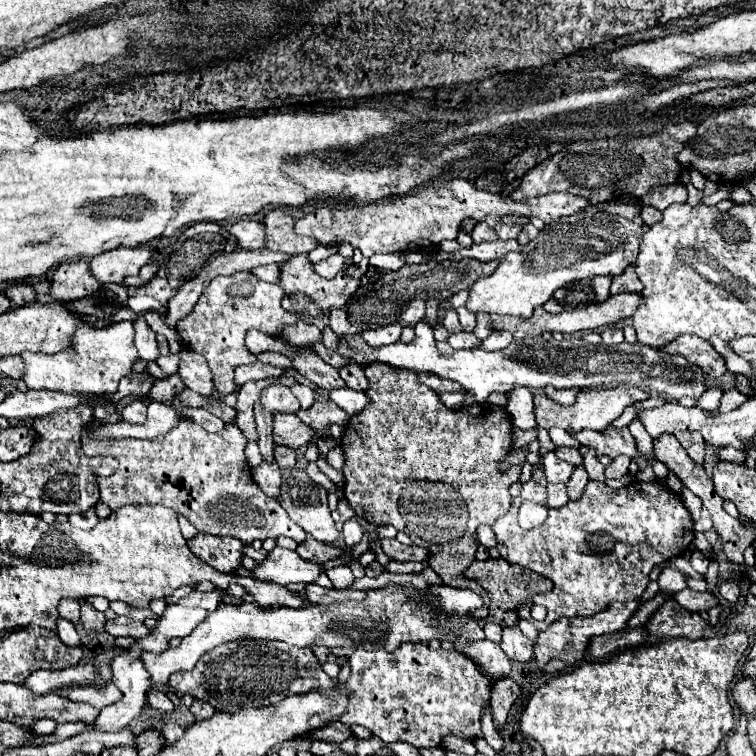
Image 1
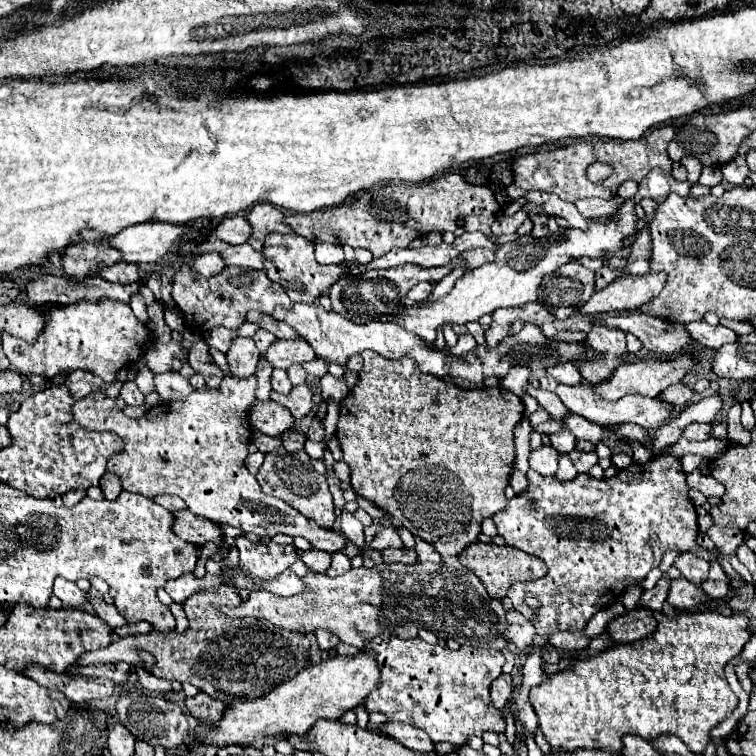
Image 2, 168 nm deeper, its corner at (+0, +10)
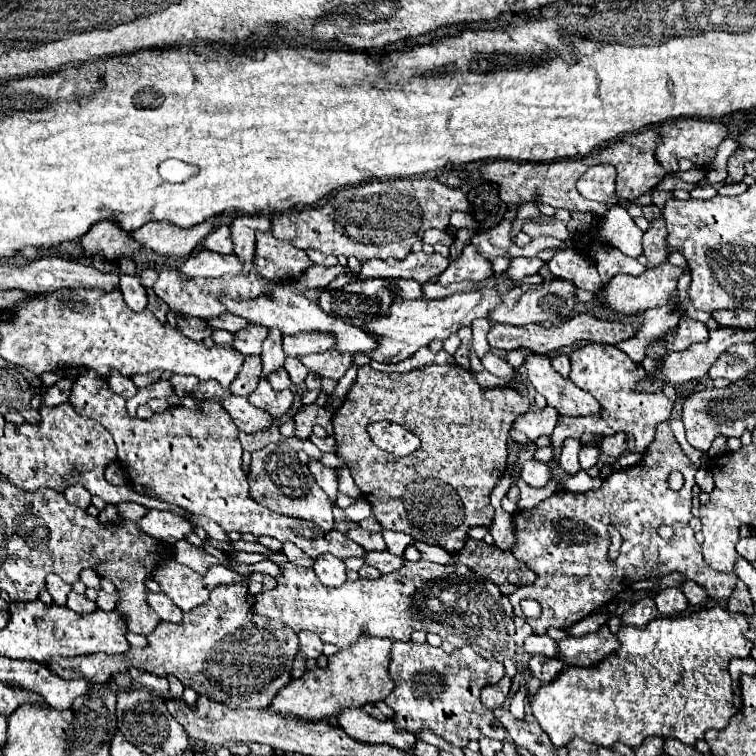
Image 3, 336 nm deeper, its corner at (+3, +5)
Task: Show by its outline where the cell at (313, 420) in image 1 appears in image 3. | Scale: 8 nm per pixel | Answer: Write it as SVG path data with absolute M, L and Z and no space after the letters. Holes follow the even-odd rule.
M261 381L257 391L253 391L253 395L249 395L249 401L255 407L261 407L261 409L269 411L273 417L281 417L281 415L289 413L291 405L295 401L295 395L289 389L273 391L267 381Z

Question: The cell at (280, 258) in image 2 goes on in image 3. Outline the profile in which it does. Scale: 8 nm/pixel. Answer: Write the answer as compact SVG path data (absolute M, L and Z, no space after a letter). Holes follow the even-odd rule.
M257 233L257 251L253 265L261 277L271 283L301 277L313 263L303 249L275 239L271 233Z

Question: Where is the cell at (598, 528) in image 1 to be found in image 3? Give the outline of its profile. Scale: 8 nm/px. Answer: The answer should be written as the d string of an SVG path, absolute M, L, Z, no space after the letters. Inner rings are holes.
M659 423L657 425L657 435L659 439L653 441L651 447L647 447L645 457L641 463L629 467L629 469L619 469L613 471L605 481L603 487L597 491L585 491L585 493L571 493L571 491L555 491L551 497L547 497L545 501L541 501L537 507L533 509L525 509L525 511L517 511L513 515L513 531L515 531L515 543L511 547L511 553L525 561L535 573L537 573L537 581L531 585L523 585L519 587L515 593L509 595L509 601L515 609L515 615L521 615L519 609L519 601L523 597L533 597L541 603L543 613L537 619L527 619L529 625L533 627L535 633L547 633L549 627L557 627L557 629L569 629L571 625L575 625L577 621L581 621L583 617L591 615L595 609L609 605L611 601L617 599L617 595L625 593L631 589L633 583L637 581L645 581L651 577L659 577L659 575L669 575L671 571L679 571L683 575L687 575L687 579L701 583L709 597L717 599L717 601L727 601L737 585L737 575L731 573L719 573L715 571L709 563L705 563L703 555L701 555L701 545L695 539L693 529L689 527L691 521L691 489L695 485L695 467L689 463L687 455L683 453L683 449L679 447L679 443L673 437L671 425ZM677 469L683 473L685 477L685 485L681 487L681 491L671 491L667 487L667 475ZM609 525L613 525L621 537L623 537L623 545L621 545L621 553L615 561L609 561L607 553L609 553ZM669 525L673 527L673 537L671 539L663 539L659 537L659 527Z

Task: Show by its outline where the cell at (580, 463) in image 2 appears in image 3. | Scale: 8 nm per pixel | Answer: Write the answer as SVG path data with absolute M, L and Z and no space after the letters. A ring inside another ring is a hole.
M595 445L581 447L581 453L579 453L579 463L581 463L581 469L583 469L583 471L591 469L597 461L599 461L599 451L595 449Z

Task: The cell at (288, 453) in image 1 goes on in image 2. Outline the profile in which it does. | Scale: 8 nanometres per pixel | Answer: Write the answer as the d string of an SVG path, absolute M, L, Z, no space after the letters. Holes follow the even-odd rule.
M286 430L282 434L282 442L284 442L284 448L288 452L296 452L296 450L302 450L304 448L306 434L302 430Z

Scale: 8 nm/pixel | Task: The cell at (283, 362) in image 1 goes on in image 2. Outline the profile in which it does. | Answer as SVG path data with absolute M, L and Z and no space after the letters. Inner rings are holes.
M258 328L256 330L256 334L252 336L252 340L254 340L254 344L256 344L256 348L260 350L260 354L264 354L264 350L268 350L268 346L276 340L268 330L262 330L262 328Z

